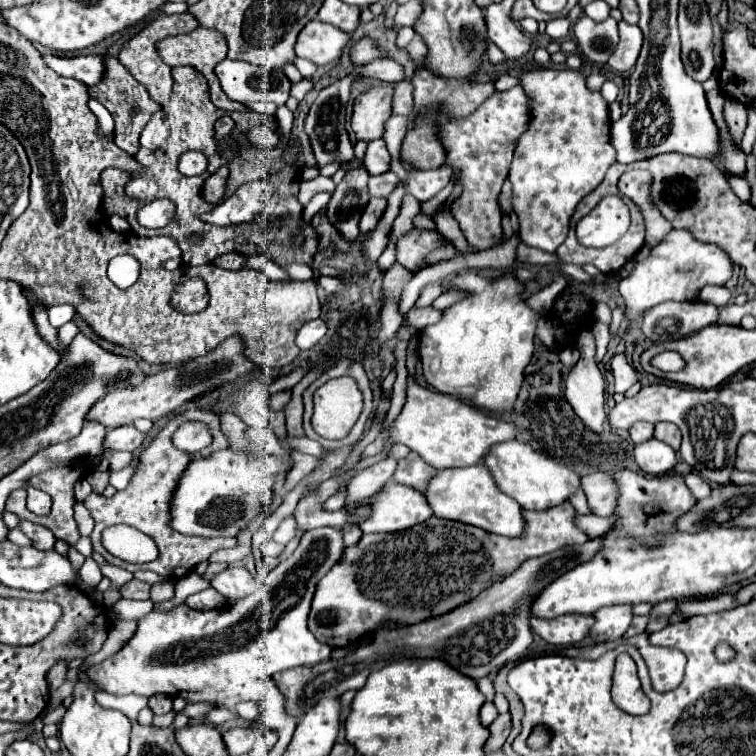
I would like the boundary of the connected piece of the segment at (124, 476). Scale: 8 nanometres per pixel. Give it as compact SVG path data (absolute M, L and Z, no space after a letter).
M133 465L124 467L120 471L111 473L109 483L118 491L123 490L129 484L133 473L135 473L135 467Z

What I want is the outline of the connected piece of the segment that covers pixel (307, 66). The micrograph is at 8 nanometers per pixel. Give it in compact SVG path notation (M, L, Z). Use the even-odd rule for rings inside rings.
M295 57L295 67L299 69L299 73L305 77L305 79L311 79L313 75L315 75L315 71L317 71L317 65L315 63L311 63L311 61L305 61L305 59L301 59L301 57Z

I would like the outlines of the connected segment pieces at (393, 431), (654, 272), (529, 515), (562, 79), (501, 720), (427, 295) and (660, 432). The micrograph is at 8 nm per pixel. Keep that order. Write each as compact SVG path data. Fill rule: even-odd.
M417 337L409 343L407 349L407 369L409 369L409 385L407 385L407 403L401 411L401 415L395 419L393 427L387 433L379 433L379 437L367 445L361 453L361 459L371 457L381 451L385 439L391 439L393 443L403 443L411 451L417 451L431 467L449 469L449 467L469 467L477 465L485 459L489 449L495 443L511 441L517 435L517 429L513 423L505 423L503 419L495 415L487 415L487 411L473 407L461 399L455 399L451 395L443 395L437 391L429 391L425 387L419 387L413 381L415 365L419 363L417 357Z
M671 229L663 241L651 249L647 259L635 259L633 271L619 283L619 293L627 305L627 323L635 325L639 317L665 301L691 301L706 285L725 285L733 275L731 259L712 243L701 243L689 231Z
M563 503L561 507L553 507L549 511L525 511L525 535L519 539L501 537L487 533L479 527L465 525L459 521L431 517L421 525L415 525L407 531L397 533L375 533L363 535L357 547L347 547L341 563L321 579L317 585L313 607L309 613L309 629L317 637L317 641L327 643L329 647L349 647L369 633L375 633L385 621L395 623L397 627L415 625L431 617L445 615L459 605L475 599L481 591L485 591L493 581L501 581L503 577L511 575L523 559L541 557L545 553L557 551L565 545L581 545L585 543L587 533L575 525L577 511L571 503Z
M537 67L521 71L519 85L531 99L529 125L517 139L509 181L513 185L513 211L519 217L519 235L523 243L553 253L569 233L569 221L577 203L589 195L605 177L609 165L615 163L615 147L609 141L609 103L599 91L587 87L583 71Z
M509 713L499 715L499 717L489 725L489 729L491 729L491 737L489 737L489 743L485 745L487 753L499 749L499 747L505 743L505 739L509 737L509 733L511 733L511 715L509 715Z
M440 281L429 284L422 291L414 307L427 307L430 306L435 299L443 293L442 283Z
M657 423L655 425L655 439L671 445L675 451L679 451L681 445L681 431L673 423Z

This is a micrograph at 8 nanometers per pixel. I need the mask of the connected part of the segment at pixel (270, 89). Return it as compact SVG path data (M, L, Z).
M223 59L215 73L225 95L233 101L271 101L283 105L289 99L289 79L281 69L267 69L245 61Z

